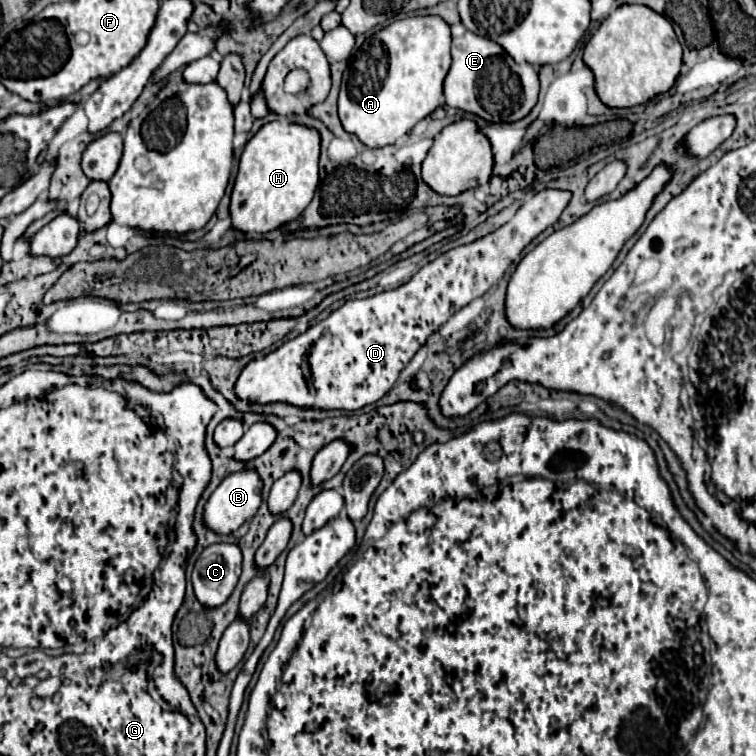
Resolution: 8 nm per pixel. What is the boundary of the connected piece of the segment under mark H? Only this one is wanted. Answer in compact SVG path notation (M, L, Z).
M271 121L245 145L231 193L231 223L243 233L267 233L295 221L319 185L319 133L303 125Z

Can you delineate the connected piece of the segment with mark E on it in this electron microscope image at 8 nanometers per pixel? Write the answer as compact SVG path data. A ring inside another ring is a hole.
M454 25L451 26L452 30L452 45L451 45L451 69L445 77L443 83L443 93L445 93L445 101L449 107L461 109L465 113L473 113L489 123L515 123L523 117L527 117L531 113L531 109L537 103L537 95L539 95L539 73L529 65L529 63L515 63L509 53L501 47L495 45L495 41L487 39L487 37L479 37L471 31L463 30L463 37L455 39L454 41Z

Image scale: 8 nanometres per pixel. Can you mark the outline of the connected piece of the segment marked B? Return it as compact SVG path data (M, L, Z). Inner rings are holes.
M241 471L225 477L209 497L203 511L203 525L219 535L235 533L245 521L251 521L261 505L261 479L255 471Z

